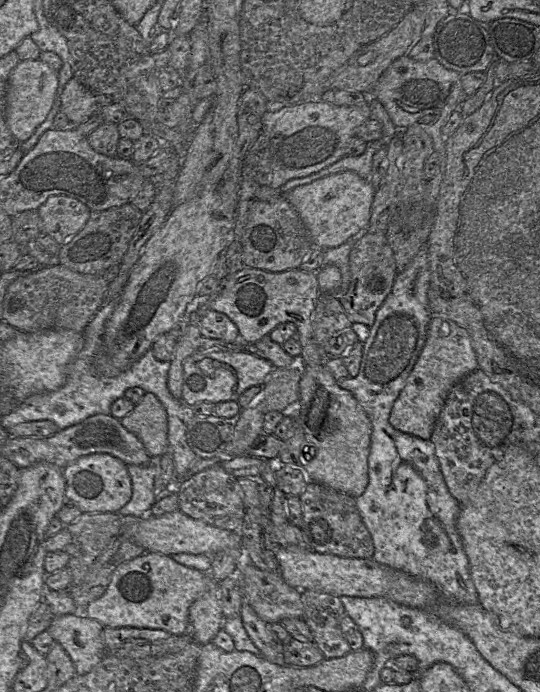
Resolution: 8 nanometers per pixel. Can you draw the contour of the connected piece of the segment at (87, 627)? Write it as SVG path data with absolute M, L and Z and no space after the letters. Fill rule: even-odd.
M78 612L54 617L47 631L53 640L67 652L74 663L76 674L84 675L97 666L106 655L102 636L103 628L104 626L97 620L88 618L83 613Z

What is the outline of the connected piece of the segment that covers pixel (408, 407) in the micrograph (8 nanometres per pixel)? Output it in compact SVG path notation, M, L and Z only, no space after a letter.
M433 316L425 345L393 404L389 423L403 433L423 440L430 439L449 392L477 368L477 358L468 332L448 318Z

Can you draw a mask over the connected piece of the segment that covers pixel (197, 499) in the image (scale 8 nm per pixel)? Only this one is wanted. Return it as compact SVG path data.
M221 464L213 465L184 480L178 490L179 510L195 520L228 531L238 531L243 523L246 508L238 479Z

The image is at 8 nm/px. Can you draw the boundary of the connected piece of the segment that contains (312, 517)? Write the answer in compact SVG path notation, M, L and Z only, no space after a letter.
M309 482L299 495L299 499L302 506L302 522L299 528L311 551L342 558L372 558L373 540L362 521L356 506L356 498L317 482Z

